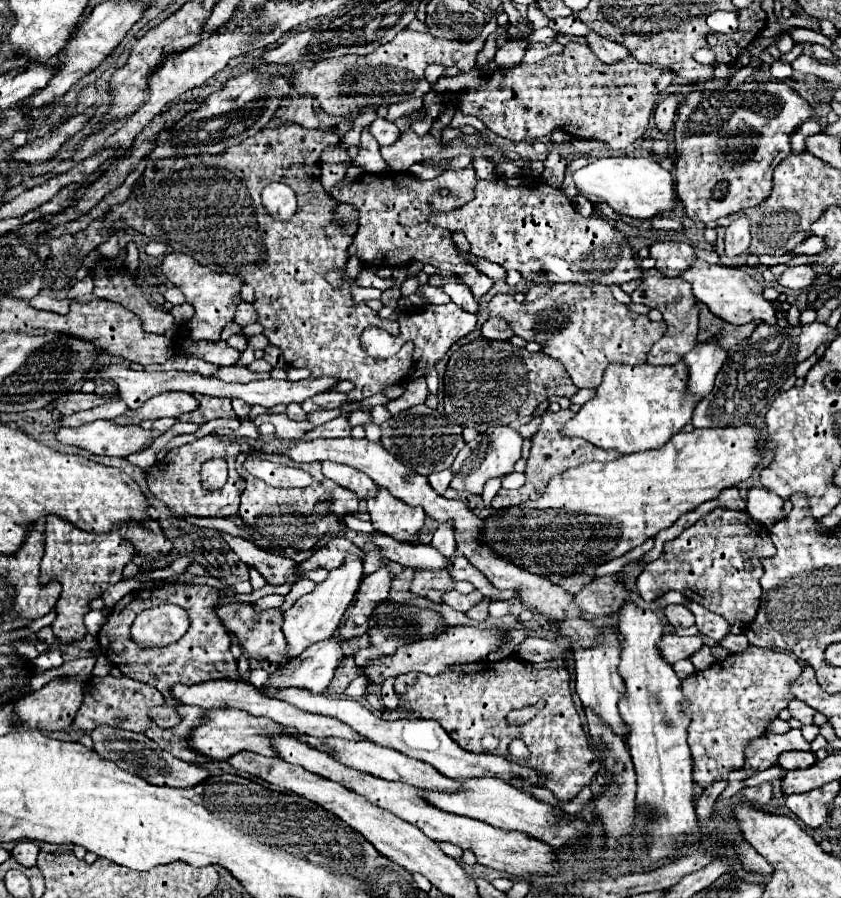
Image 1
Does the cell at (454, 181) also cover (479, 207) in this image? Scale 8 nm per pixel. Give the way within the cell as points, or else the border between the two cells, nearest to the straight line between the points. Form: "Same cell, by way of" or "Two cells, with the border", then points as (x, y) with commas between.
Two cells, with the border (432, 215), (434, 210), (453, 210), (473, 200), (473, 189), (478, 178)

